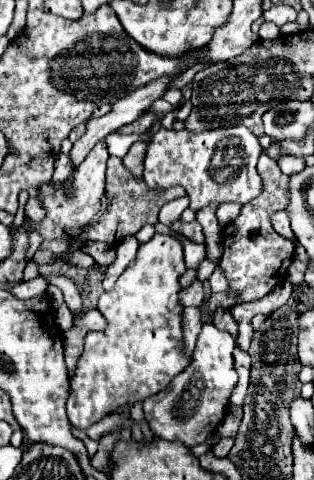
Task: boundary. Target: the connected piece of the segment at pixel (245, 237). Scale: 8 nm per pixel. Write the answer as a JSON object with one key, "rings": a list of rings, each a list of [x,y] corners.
{"rings":[[[265,152],[259,158],[257,170],[263,178],[263,192],[259,198],[251,200],[249,204],[243,206],[241,214],[233,220],[233,224],[223,228],[223,256],[219,260],[219,266],[229,282],[227,292],[233,292],[239,302],[253,302],[259,300],[267,294],[271,294],[283,280],[285,272],[293,260],[295,246],[291,240],[279,236],[271,222],[269,216],[277,210],[285,210],[289,204],[289,176],[281,174],[279,164],[271,160]]]}

